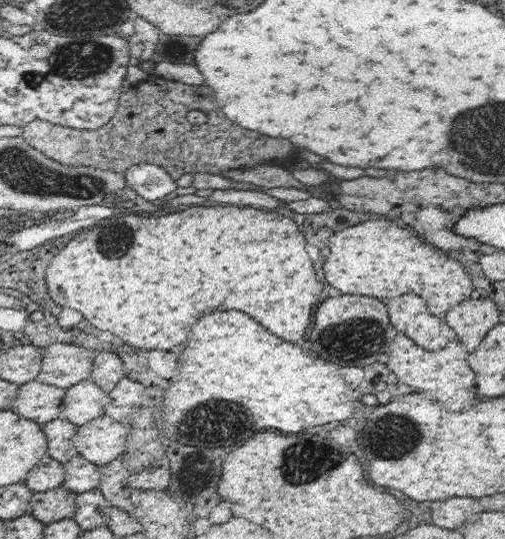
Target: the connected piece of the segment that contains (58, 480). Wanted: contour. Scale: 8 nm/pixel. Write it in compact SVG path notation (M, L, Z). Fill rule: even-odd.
M48 452L39 460L30 476L26 478L26 485L34 493L52 490L60 487L65 479L65 468L61 462L54 460Z

